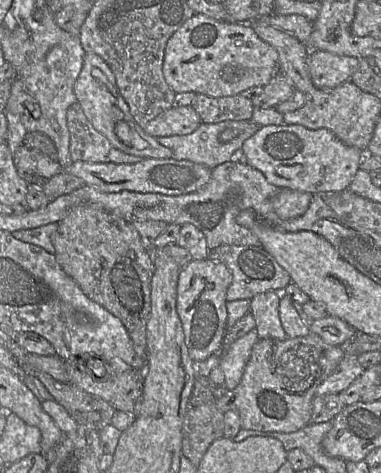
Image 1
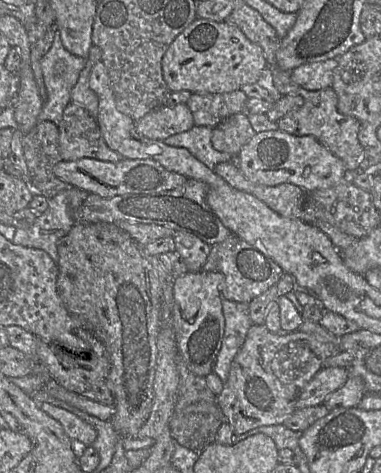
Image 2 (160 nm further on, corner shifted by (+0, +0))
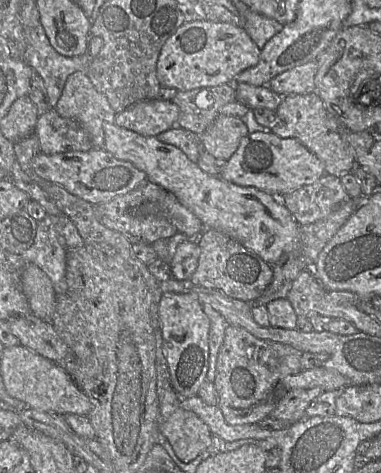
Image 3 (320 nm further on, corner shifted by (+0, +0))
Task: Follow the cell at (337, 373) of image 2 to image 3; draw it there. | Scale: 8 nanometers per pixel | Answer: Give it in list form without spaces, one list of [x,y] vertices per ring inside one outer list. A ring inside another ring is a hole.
[[[321,387],[289,390],[269,416],[286,421],[291,425],[295,424],[306,417],[307,408],[323,392],[324,389]]]

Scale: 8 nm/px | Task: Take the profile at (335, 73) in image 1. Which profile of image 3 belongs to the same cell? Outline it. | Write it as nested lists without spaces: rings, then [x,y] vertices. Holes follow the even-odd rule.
[[[316,60],[296,66],[274,77],[268,87],[280,96],[310,94],[315,92],[315,76],[318,71]]]

